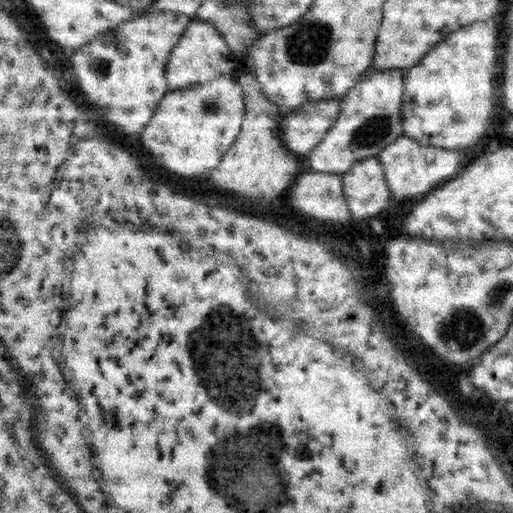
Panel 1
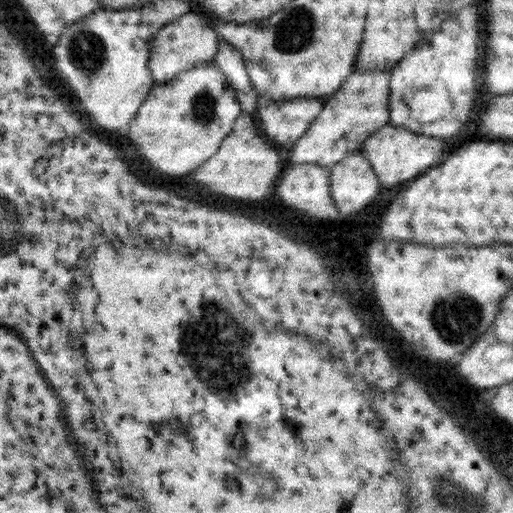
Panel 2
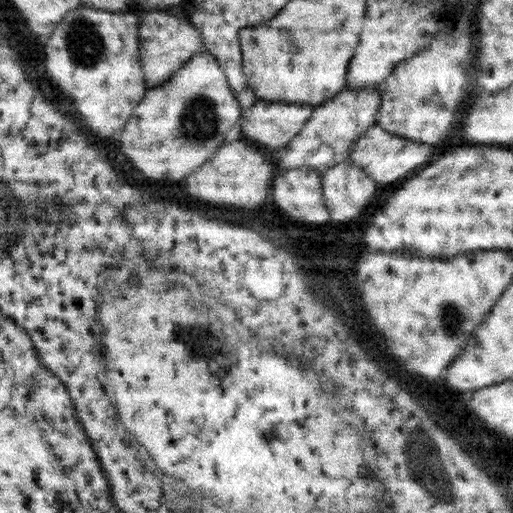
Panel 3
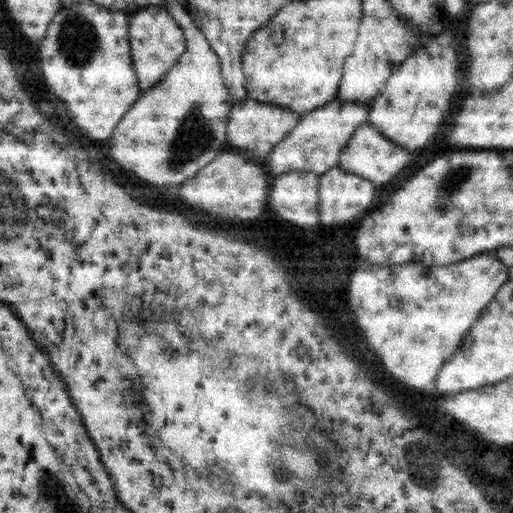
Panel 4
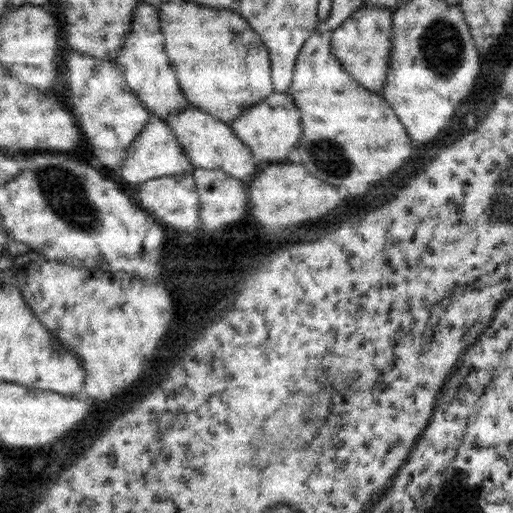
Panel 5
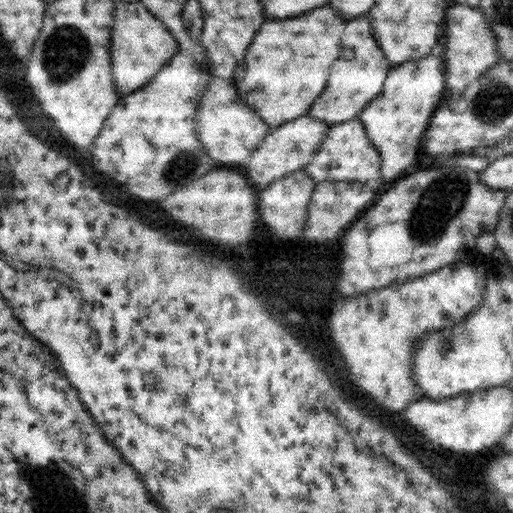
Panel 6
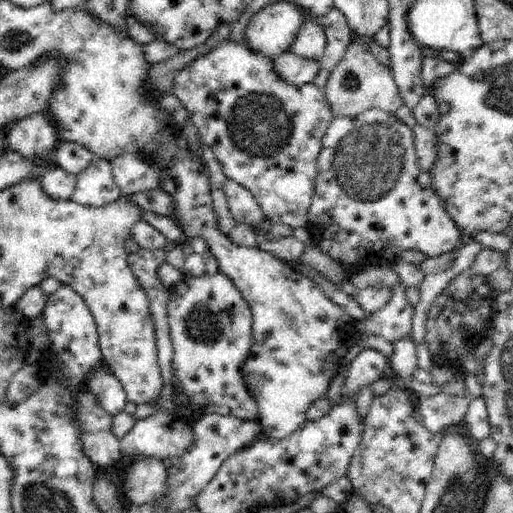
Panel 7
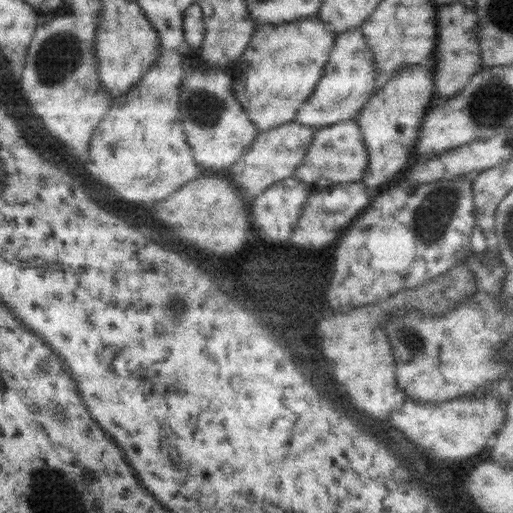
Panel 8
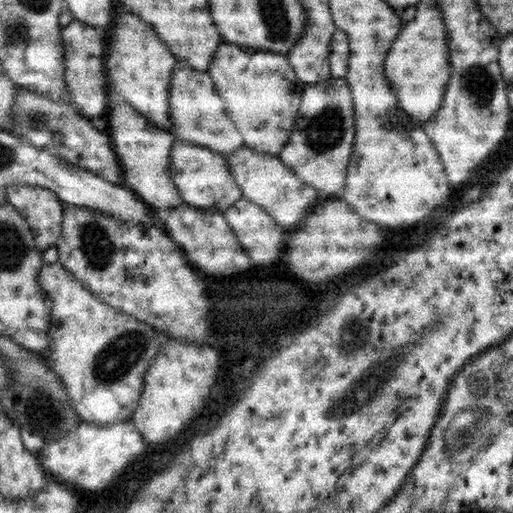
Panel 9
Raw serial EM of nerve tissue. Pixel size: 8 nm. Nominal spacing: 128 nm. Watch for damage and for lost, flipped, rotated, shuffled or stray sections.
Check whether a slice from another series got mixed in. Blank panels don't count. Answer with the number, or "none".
7

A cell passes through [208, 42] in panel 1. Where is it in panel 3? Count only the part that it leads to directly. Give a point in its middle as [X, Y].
[166, 42]

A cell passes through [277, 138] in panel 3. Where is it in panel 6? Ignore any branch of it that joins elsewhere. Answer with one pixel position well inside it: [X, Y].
[229, 132]

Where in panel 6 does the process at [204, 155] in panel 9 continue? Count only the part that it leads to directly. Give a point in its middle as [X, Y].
[345, 155]

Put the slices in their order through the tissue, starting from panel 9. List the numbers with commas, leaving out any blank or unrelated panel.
9, 8, 6, 5, 4, 3, 2, 1

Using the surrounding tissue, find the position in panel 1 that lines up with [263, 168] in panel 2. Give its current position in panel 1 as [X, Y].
[269, 179]

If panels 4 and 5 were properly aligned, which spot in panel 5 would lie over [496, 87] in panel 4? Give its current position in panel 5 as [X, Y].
[16, 87]

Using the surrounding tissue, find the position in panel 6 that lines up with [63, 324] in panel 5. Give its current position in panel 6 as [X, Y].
[449, 324]

